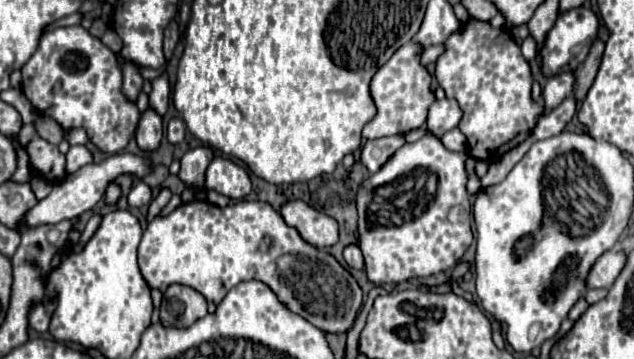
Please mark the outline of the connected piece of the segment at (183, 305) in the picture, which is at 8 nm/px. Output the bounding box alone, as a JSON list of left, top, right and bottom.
[161,284,207,328]

